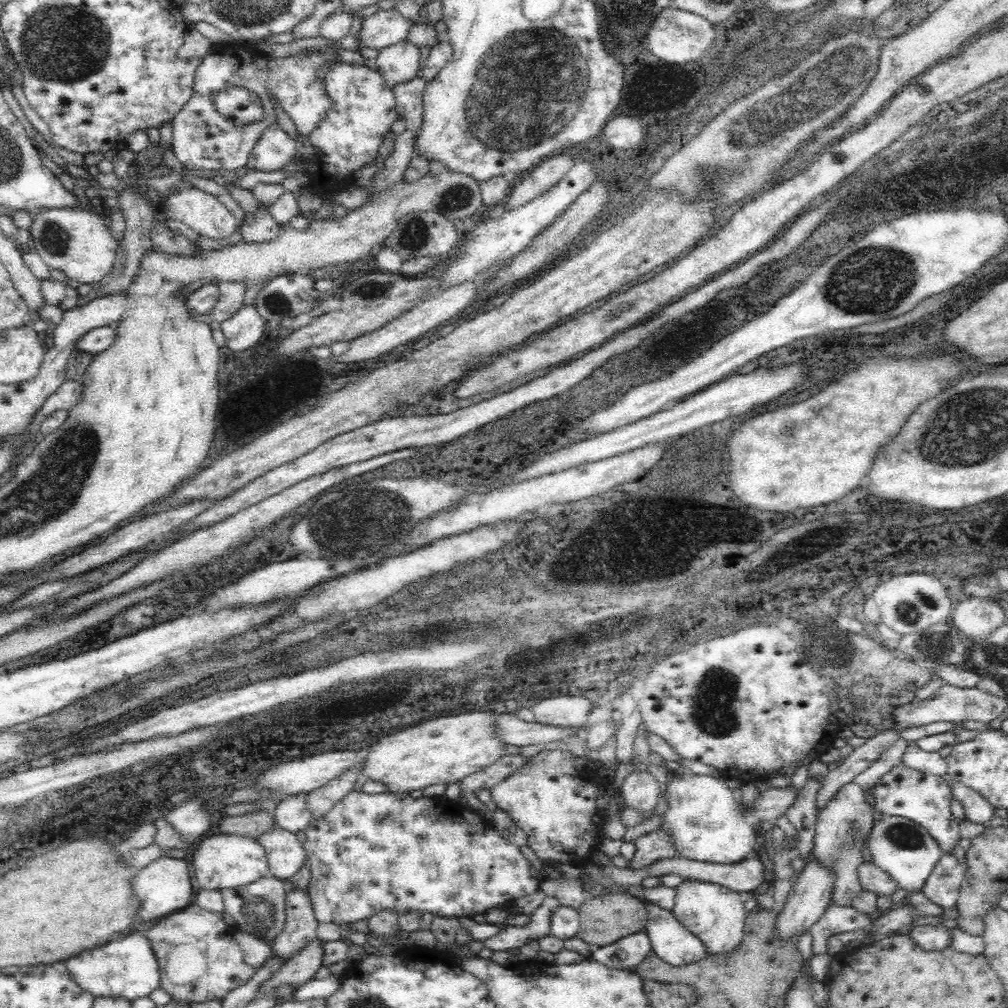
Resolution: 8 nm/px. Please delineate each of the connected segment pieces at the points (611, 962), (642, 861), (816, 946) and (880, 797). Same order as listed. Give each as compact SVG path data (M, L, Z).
M645 930L619 938L616 942L599 946L590 958L611 969L630 969L637 967L652 951Z
M653 831L644 836L638 836L634 844L634 854L626 866L630 869L638 870L652 864L658 858L676 856L674 842L664 832Z
M828 906L809 933L813 938L813 954L826 954L828 939L838 933L869 930L870 916L854 909L851 906Z
M903 763L884 774L871 789L876 811L886 816L903 817L924 826L943 852L951 852L961 839L959 820L950 813L953 793L944 778L914 770Z

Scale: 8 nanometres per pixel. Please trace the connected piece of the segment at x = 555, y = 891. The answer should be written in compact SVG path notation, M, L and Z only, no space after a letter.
M569 876L542 878L539 886L546 897L554 896L558 899L560 905L576 910L582 907L582 904L589 897L582 889L579 879L570 878Z

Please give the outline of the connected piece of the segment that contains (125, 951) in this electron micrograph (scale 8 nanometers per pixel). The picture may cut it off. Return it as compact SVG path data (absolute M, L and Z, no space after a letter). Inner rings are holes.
M139 930L121 940L110 940L96 948L82 950L80 954L70 956L62 963L74 982L96 998L120 997L136 1000L146 997L160 985L160 969L154 954L150 941Z

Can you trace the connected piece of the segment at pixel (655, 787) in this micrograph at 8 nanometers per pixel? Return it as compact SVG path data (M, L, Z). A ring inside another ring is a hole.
M648 771L628 773L621 787L623 800L642 814L652 814L660 793L659 783Z

